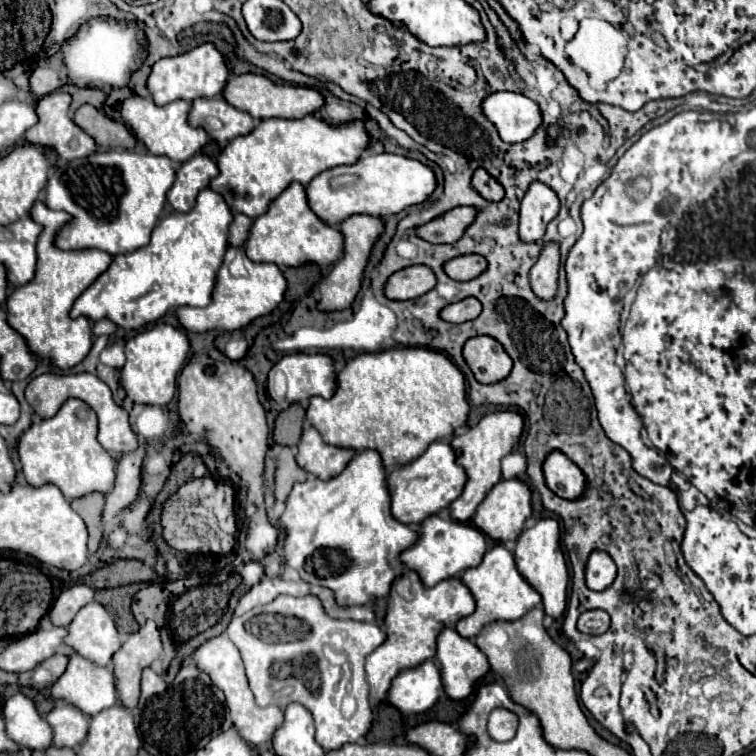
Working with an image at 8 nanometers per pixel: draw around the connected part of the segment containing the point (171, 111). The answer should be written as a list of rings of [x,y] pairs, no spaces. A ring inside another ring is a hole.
[[[134,95],[122,103],[122,117],[152,155],[166,155],[172,161],[182,163],[196,155],[208,141],[208,133],[202,127],[192,127],[188,123],[190,107],[190,101],[172,101],[168,105],[156,105],[150,97]]]

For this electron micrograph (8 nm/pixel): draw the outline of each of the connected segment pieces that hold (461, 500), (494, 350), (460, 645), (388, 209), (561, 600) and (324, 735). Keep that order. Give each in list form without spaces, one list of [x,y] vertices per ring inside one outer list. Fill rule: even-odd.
[[[494,411],[494,413],[484,415],[478,421],[478,425],[470,427],[466,433],[452,439],[450,445],[460,453],[458,463],[466,469],[466,475],[468,475],[468,483],[464,487],[464,493],[450,505],[452,517],[456,521],[462,521],[462,523],[470,521],[478,503],[502,479],[500,461],[514,451],[514,445],[518,443],[522,431],[524,431],[524,417],[518,411]]]
[[[472,337],[464,345],[464,359],[480,383],[498,383],[512,371],[512,359],[494,337]]]
[[[444,629],[438,635],[436,659],[442,671],[444,691],[456,701],[470,697],[490,669],[486,655],[470,639],[460,637],[456,629]]]
[[[380,153],[380,155],[362,157],[358,163],[350,167],[332,167],[328,171],[322,171],[318,177],[310,181],[310,185],[306,187],[306,193],[308,193],[310,209],[328,225],[338,225],[342,223],[342,219],[348,219],[350,215],[356,215],[356,213],[384,219],[388,215],[400,213],[410,205],[424,203],[434,189],[436,189],[436,175],[428,165],[402,155]],[[342,173],[354,173],[358,175],[358,181],[354,185],[330,189],[330,179]]]
[[[552,517],[540,519],[532,529],[522,531],[518,537],[518,545],[514,549],[514,559],[518,571],[528,579],[528,583],[542,595],[542,605],[546,615],[560,617],[567,607],[568,595],[568,567],[560,547],[560,527],[558,521]]]
[[[306,595],[306,597],[278,597],[268,605],[262,607],[254,607],[252,611],[248,611],[242,617],[234,617],[226,629],[230,641],[238,647],[244,667],[246,667],[246,675],[250,681],[250,689],[256,697],[256,703],[260,707],[272,705],[276,703],[278,707],[288,705],[290,701],[298,701],[302,703],[316,721],[316,741],[324,747],[324,751],[332,751],[338,749],[346,743],[356,743],[360,741],[370,725],[372,725],[372,711],[370,711],[370,703],[368,703],[368,683],[366,683],[366,673],[364,673],[364,659],[376,649],[380,647],[380,643],[384,643],[386,633],[376,625],[376,623],[360,623],[354,619],[332,619],[326,609],[322,607],[322,601],[316,595]],[[338,643],[338,647],[342,647],[348,653],[348,661],[352,665],[352,681],[350,681],[350,695],[358,701],[358,711],[352,719],[342,719],[340,713],[340,701],[332,701],[332,667],[330,663],[324,659],[324,645],[334,645]]]

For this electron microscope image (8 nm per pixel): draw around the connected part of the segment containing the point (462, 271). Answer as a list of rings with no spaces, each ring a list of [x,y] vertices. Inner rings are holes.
[[[460,255],[450,259],[444,265],[444,271],[448,277],[456,281],[470,281],[480,273],[484,273],[486,267],[488,267],[488,261],[482,255]]]

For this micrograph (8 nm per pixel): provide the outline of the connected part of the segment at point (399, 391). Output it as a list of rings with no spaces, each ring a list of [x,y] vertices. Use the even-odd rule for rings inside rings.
[[[394,347],[378,353],[362,353],[346,363],[338,373],[338,389],[330,399],[312,397],[306,407],[306,419],[314,425],[326,443],[350,449],[376,449],[388,467],[410,463],[426,451],[432,441],[450,439],[468,415],[466,379],[444,353],[426,347]]]

